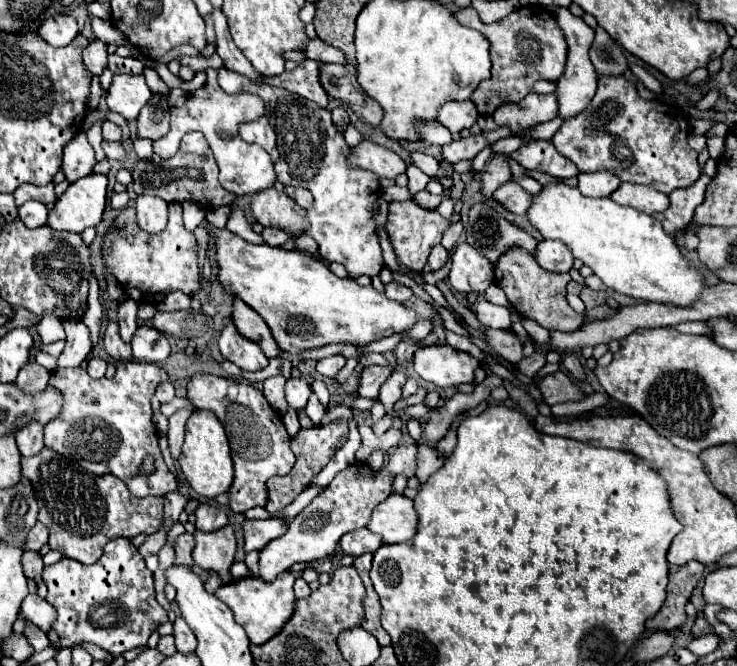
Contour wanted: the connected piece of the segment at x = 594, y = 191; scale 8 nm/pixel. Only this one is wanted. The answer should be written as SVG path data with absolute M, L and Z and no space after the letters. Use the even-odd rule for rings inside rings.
M608 171L578 175L578 189L586 197L610 197L618 187L620 179Z

